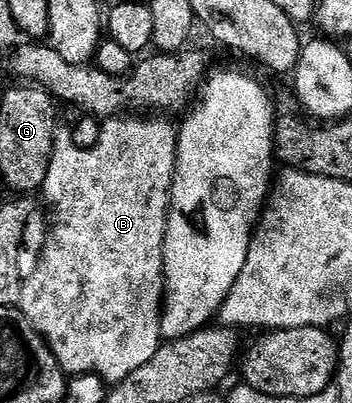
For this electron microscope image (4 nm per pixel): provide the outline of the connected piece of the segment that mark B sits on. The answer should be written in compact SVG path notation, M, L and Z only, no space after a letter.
M122 115L106 120L101 127L99 143L93 149L75 147L72 126L58 122L53 136L53 154L51 163L47 167L47 179L43 186L45 201L53 208L57 222L53 230L45 237L45 246L41 249L41 258L33 269L33 274L24 278L21 286L19 308L31 327L48 343L55 359L61 364L66 374L94 373L106 383L116 383L127 379L131 371L143 367L151 355L163 344L161 335L161 310L165 299L165 232L169 222L169 191L173 187L173 168L177 162L177 134L176 124L172 125L170 118L165 115Z

